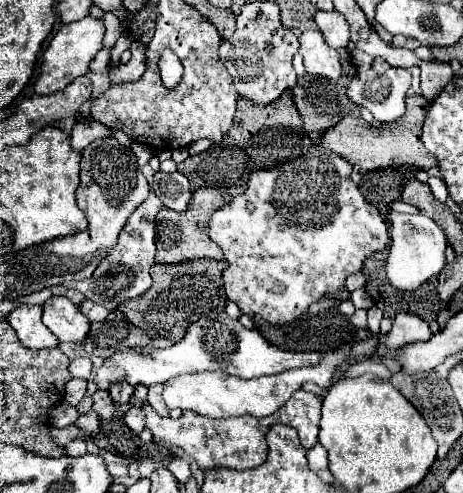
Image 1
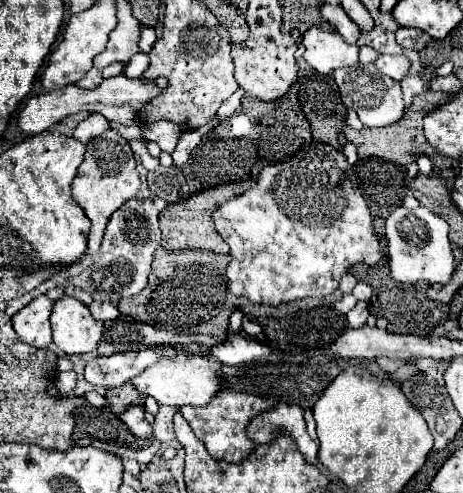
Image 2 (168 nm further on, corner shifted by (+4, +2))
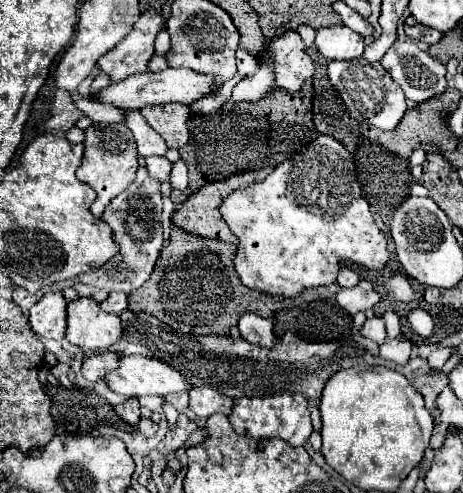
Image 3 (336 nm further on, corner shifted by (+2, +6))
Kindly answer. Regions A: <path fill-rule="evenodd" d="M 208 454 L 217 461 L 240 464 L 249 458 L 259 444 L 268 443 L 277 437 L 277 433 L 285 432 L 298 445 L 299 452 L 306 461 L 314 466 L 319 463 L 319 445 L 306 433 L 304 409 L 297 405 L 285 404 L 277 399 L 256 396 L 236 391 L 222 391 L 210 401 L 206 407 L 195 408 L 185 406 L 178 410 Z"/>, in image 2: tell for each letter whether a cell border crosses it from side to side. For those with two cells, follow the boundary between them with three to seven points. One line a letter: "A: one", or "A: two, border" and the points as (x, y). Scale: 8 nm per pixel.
A: two, border (279, 403), (260, 413), (249, 424), (248, 434), (257, 444)

